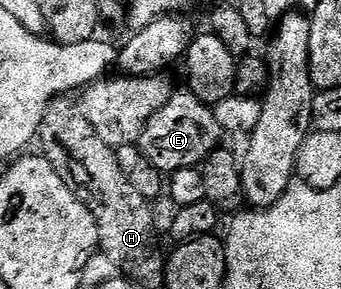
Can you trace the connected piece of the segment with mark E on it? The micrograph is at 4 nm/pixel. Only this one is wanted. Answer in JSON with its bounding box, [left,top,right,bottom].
[140,88,225,172]

